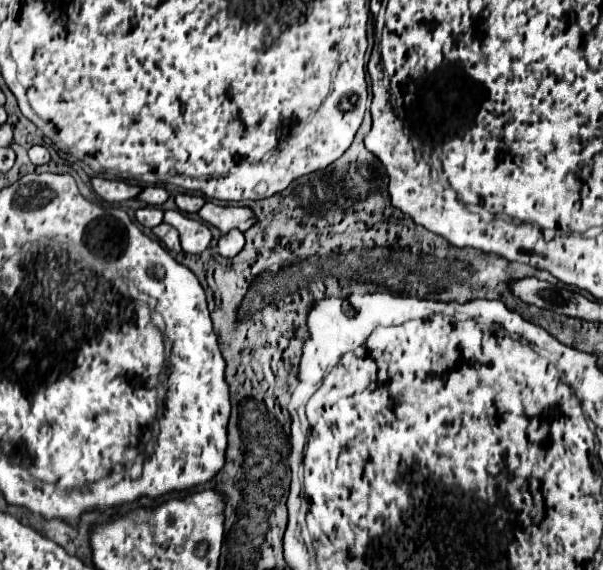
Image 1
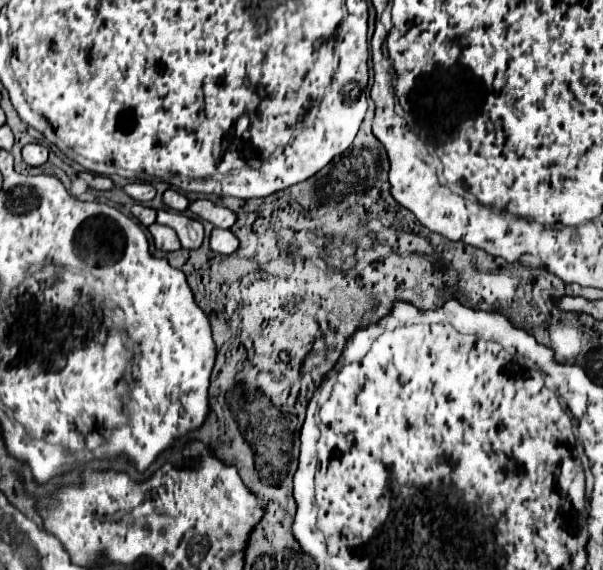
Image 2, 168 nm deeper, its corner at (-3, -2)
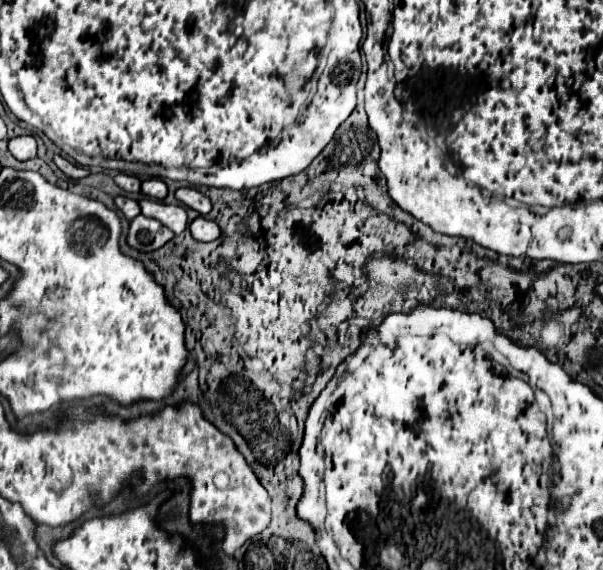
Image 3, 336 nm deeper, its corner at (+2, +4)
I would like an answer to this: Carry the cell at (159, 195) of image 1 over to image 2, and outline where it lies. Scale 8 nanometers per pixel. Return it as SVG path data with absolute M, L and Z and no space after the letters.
M132 182L132 184L126 184L124 186L124 192L128 196L132 196L136 202L148 202L156 196L156 190L152 184L146 184L146 182Z

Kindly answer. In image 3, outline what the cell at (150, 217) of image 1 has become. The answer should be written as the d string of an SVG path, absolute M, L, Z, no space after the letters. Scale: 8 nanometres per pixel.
M117 196L117 198L115 198L115 204L117 204L117 208L119 208L119 210L129 218L129 220L133 220L135 216L139 216L139 214L141 214L139 202L137 202L137 200L133 200L133 198Z

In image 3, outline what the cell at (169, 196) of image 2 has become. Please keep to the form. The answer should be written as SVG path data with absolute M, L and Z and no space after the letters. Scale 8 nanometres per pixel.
M151 178L151 180L145 180L141 184L141 192L147 194L149 198L157 198L157 200L163 200L167 196L167 186L163 180L159 178Z

